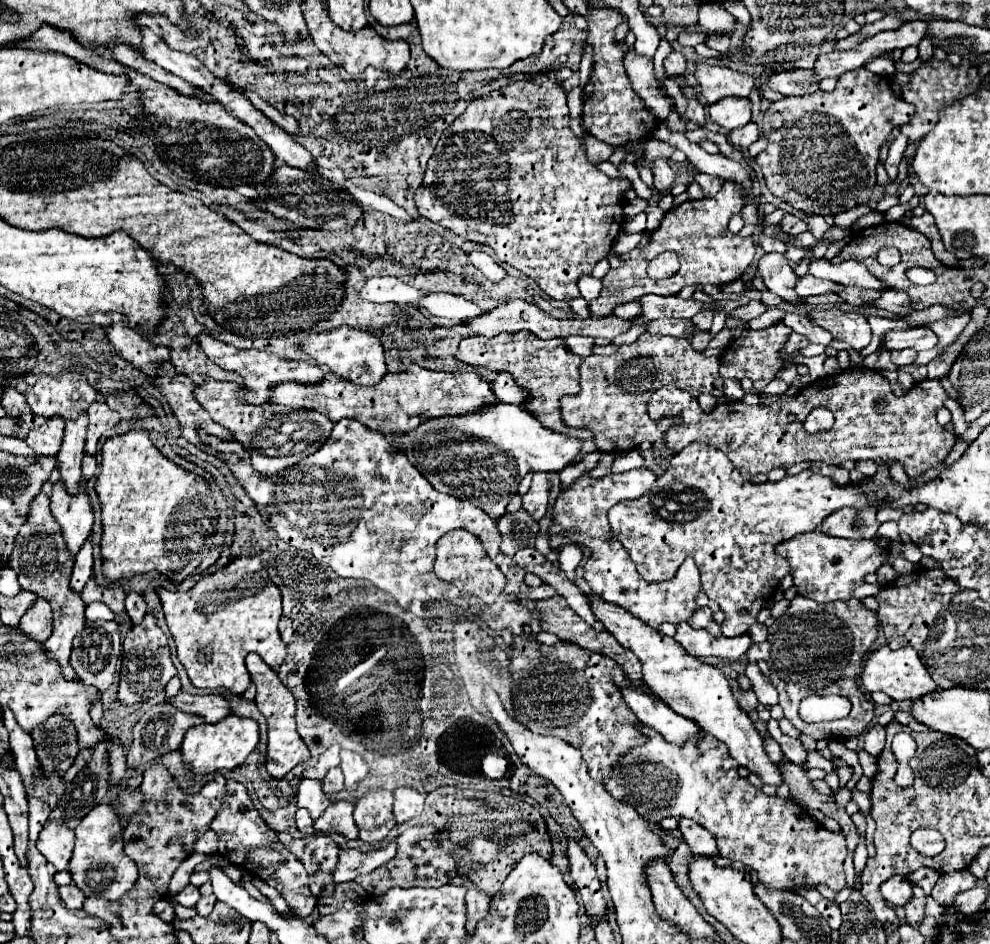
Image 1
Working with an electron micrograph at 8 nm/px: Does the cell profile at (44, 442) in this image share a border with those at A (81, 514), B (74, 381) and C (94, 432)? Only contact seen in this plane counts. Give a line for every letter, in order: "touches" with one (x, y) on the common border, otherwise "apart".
A: apart
B: touches (55, 416)
C: apart

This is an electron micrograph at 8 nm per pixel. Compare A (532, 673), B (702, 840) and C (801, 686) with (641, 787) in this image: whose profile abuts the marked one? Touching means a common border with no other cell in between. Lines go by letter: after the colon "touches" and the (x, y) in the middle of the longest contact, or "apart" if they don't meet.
A: touches (627, 751)
B: touches (705, 829)
C: apart

